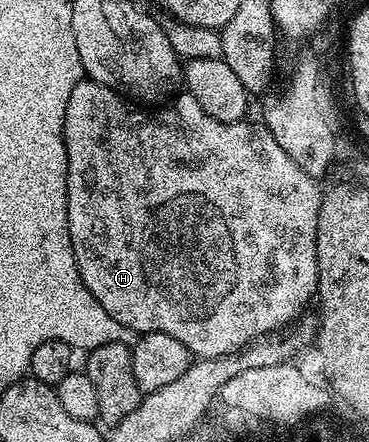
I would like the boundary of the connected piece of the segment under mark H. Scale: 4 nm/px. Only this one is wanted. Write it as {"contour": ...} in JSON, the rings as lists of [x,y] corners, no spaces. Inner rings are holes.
{"contour":[[[82,80],[79,84],[75,84],[75,89],[71,92],[71,100],[67,100],[67,112],[63,120],[63,136],[67,152],[67,224],[71,236],[71,248],[75,252],[75,260],[79,268],[79,276],[82,284],[91,292],[91,296],[95,296],[95,300],[99,300],[99,304],[103,304],[103,312],[107,312],[115,320],[119,320],[119,324],[127,324],[127,328],[136,330],[138,335],[163,332],[167,336],[175,336],[175,340],[179,340],[179,344],[183,344],[189,349],[190,355],[196,356],[198,359],[219,358],[233,354],[265,335],[286,329],[302,313],[300,310],[308,302],[310,305],[314,301],[317,293],[317,225],[319,224],[319,208],[323,190],[322,187],[317,187],[320,185],[314,178],[307,176],[307,172],[303,172],[303,168],[299,168],[299,164],[295,164],[295,160],[291,160],[291,156],[287,156],[287,152],[283,152],[283,148],[279,148],[275,136],[271,136],[271,132],[264,124],[252,126],[249,120],[239,122],[215,120],[215,116],[207,116],[207,112],[203,112],[203,108],[199,108],[199,100],[195,100],[195,96],[191,96],[188,92],[178,93],[168,104],[161,104],[156,108],[142,108],[103,84]]]}

